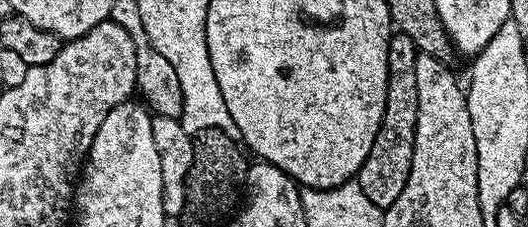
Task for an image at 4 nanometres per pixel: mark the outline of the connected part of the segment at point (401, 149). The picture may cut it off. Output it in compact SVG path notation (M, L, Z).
M395 32L389 40L389 60L387 61L387 91L385 92L385 116L381 116L381 128L377 128L377 140L365 156L357 175L357 188L377 204L377 208L387 210L401 196L405 180L413 164L415 133L417 132L417 56L419 50L409 40L409 36Z

